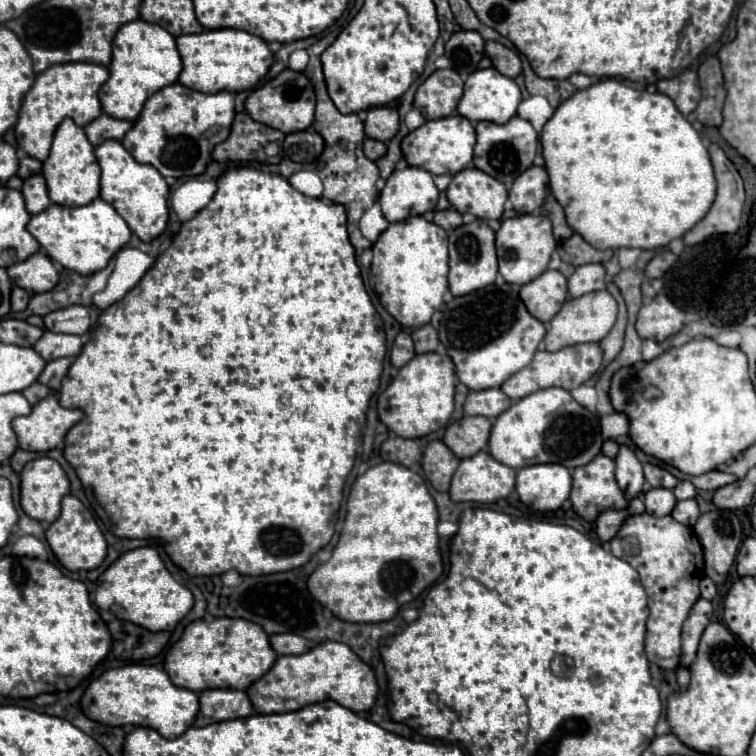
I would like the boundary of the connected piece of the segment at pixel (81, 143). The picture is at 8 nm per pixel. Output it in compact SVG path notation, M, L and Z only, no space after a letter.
M65 119L57 127L51 153L49 153L47 161L43 163L43 177L47 181L51 201L57 205L77 207L77 205L87 205L99 197L101 167L95 159L93 145L87 141L83 127L77 127L71 119Z

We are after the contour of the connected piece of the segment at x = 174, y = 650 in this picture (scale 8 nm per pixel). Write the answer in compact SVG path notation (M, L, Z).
M217 617L213 621L199 619L187 625L183 637L165 655L165 671L177 687L195 693L203 689L247 689L271 669L275 659L277 653L271 649L261 625L239 617Z

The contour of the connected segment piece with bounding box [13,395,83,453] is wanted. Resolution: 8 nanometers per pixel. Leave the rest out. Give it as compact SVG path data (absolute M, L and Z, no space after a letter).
M55 395L45 397L25 417L13 419L13 429L19 439L19 447L27 451L45 453L63 443L67 431L83 419L81 409L65 409Z

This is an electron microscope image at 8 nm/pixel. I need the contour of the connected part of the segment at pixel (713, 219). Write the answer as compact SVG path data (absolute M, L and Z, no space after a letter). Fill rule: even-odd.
M715 143L709 145L709 155L715 167L715 177L717 177L717 199L713 203L713 207L709 209L709 213L705 215L705 219L701 219L689 233L685 233L683 241L687 245L695 245L701 243L703 239L711 237L711 235L721 235L721 233L735 233L735 229L739 229L739 221L741 221L741 213L743 213L743 203L745 203L745 189L743 189L743 181L735 169L735 165L727 159L727 155L723 153L723 149Z

